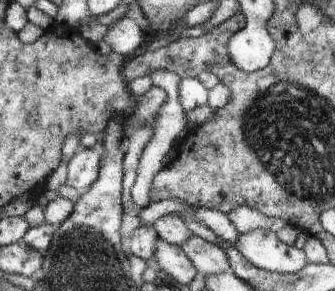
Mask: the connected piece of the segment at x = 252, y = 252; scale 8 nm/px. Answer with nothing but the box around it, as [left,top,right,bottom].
[232,230,307,275]

